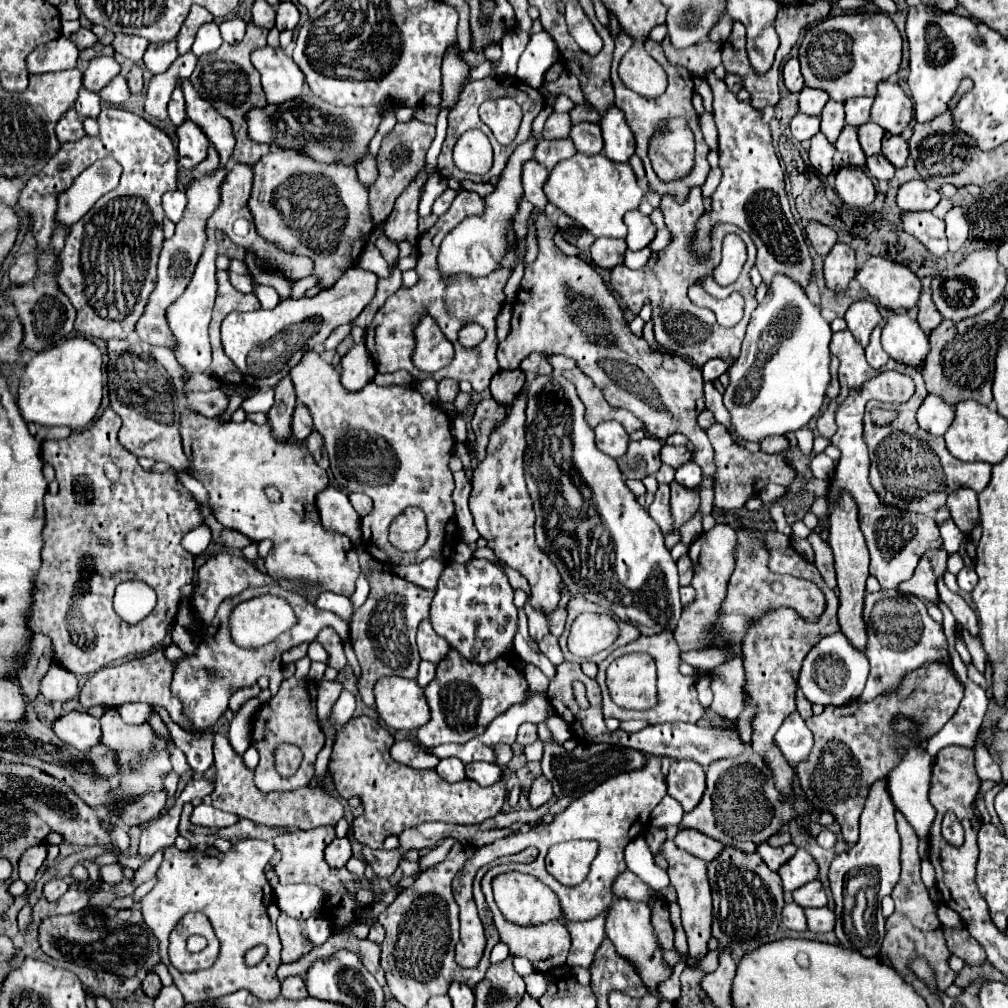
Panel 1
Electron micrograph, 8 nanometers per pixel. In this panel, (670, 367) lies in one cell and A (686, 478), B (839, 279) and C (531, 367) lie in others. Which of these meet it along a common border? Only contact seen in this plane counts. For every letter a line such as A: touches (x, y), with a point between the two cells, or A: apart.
A: touches (699, 466)
B: apart
C: touches (531, 352)

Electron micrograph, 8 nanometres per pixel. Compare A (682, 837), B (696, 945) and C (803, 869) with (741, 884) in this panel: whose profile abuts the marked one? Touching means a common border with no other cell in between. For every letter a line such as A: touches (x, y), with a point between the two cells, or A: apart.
A: touches (717, 856)
B: touches (711, 899)
C: touches (780, 880)

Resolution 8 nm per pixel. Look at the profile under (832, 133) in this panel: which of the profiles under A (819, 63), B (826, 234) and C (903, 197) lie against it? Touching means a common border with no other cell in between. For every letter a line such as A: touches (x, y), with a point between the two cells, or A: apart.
A: touches (827, 102)
B: apart
C: apart

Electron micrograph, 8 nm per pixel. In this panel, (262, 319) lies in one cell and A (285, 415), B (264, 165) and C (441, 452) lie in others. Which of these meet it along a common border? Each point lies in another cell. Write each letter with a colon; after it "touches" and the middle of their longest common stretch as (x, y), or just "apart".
A: touches (280, 379)
B: touches (341, 276)
C: touches (301, 358)

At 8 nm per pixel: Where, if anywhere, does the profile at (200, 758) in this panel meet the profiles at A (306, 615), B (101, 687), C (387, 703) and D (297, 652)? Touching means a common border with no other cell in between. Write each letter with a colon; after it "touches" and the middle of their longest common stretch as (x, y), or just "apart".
A: touches (199, 730)
B: touches (171, 717)
C: apart
D: apart

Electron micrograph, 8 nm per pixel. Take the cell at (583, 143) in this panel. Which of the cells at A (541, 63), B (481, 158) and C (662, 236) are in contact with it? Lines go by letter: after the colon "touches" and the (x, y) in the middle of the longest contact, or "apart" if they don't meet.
A: apart
B: apart
C: apart

